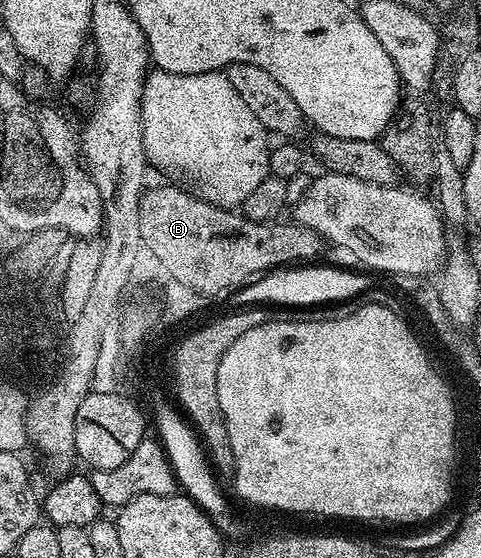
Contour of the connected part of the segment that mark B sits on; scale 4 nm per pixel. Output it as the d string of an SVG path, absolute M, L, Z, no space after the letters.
M177 186L148 187L140 201L139 217L140 233L146 244L165 262L171 274L190 285L191 290L199 290L201 294L214 293L217 297L222 297L232 289L244 287L248 283L249 272L257 276L276 268L307 262L310 261L307 259L315 257L325 247L322 237L301 222L287 224L282 220L251 221L238 211L217 207Z

